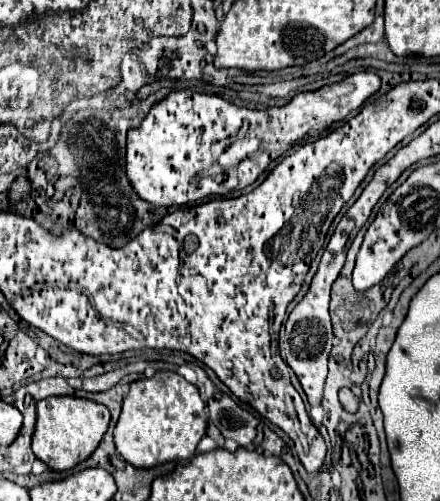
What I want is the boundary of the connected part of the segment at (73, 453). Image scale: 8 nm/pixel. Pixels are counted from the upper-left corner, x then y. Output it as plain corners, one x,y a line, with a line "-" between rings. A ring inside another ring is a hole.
51,396
37,404
37,426
33,434
33,454
51,470
71,470
87,460
109,428
109,408
85,398

